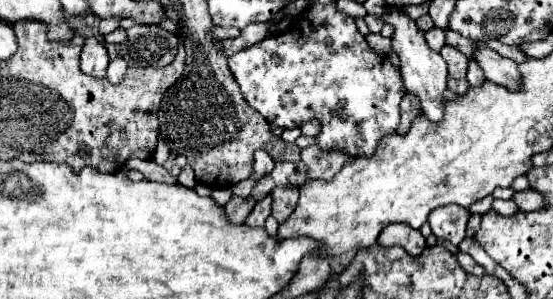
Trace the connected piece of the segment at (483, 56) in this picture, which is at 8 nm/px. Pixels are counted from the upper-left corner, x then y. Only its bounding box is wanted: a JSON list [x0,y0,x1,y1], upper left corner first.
[472,48,522,90]

